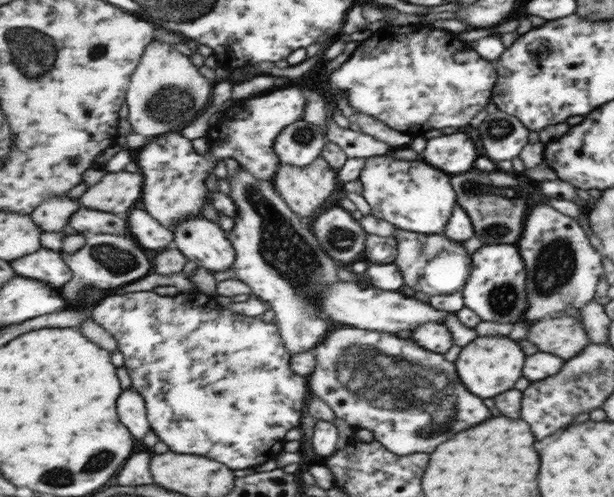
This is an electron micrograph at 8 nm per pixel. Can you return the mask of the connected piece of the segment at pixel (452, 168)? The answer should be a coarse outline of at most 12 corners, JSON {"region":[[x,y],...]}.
{"region":[[465,134],[429,138],[421,158],[447,174],[467,172],[477,152]]}

